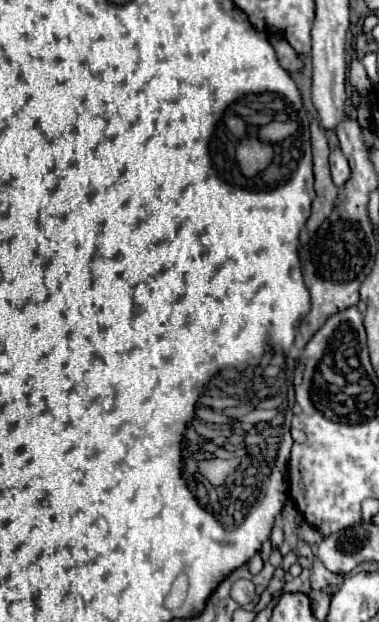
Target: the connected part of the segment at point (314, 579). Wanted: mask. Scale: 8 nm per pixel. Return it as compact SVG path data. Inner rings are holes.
M313 560L311 564L311 588L313 590L331 590L333 594L339 590L339 586L343 584L343 576L341 574L335 574L331 570L327 570L319 560Z

